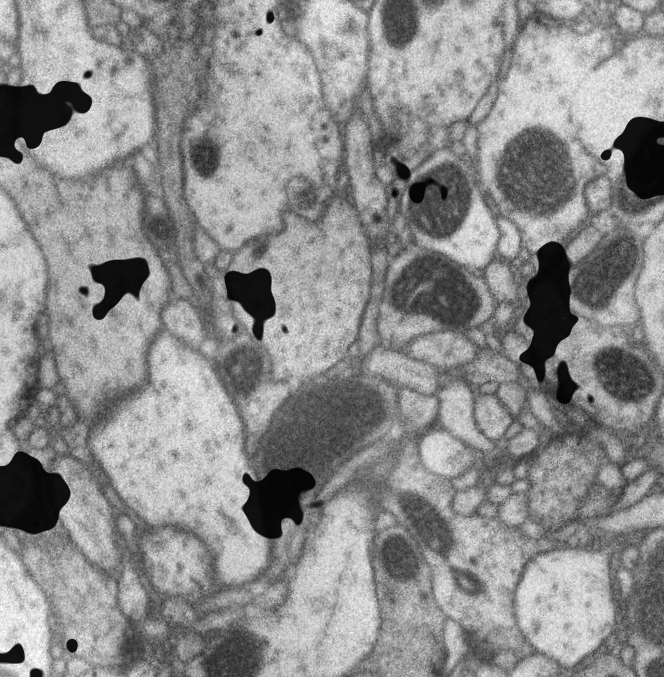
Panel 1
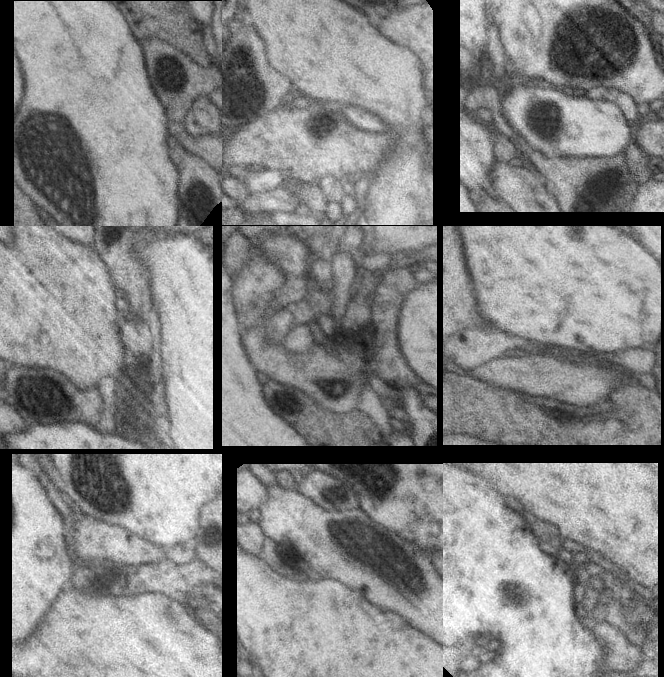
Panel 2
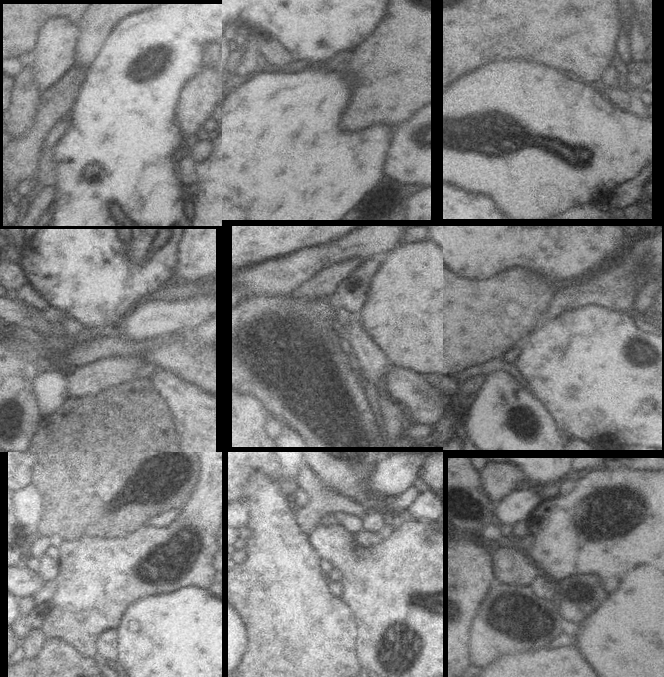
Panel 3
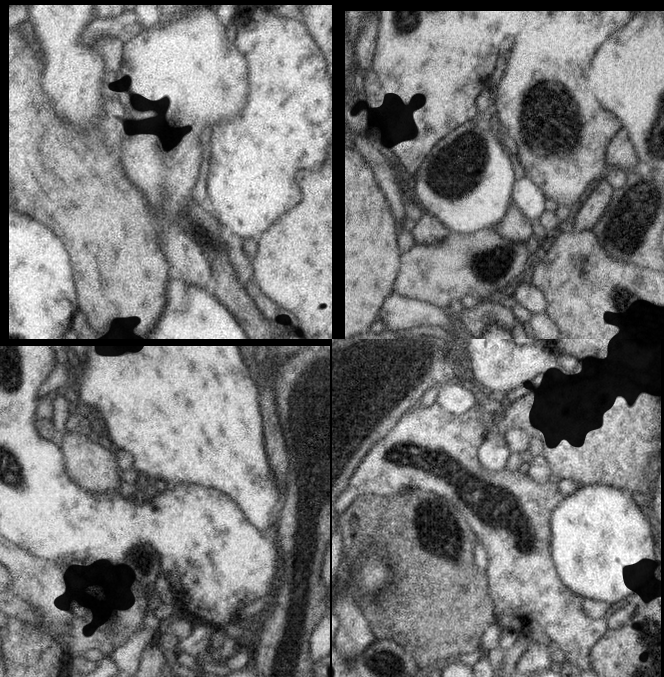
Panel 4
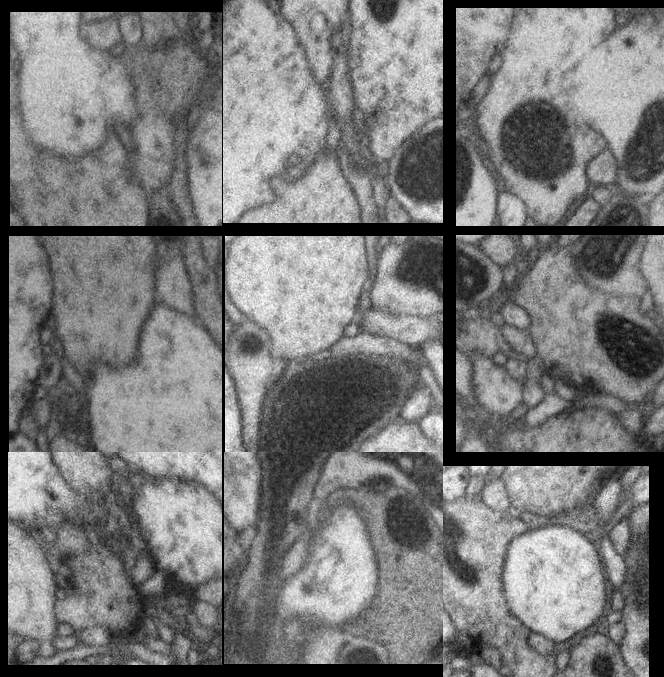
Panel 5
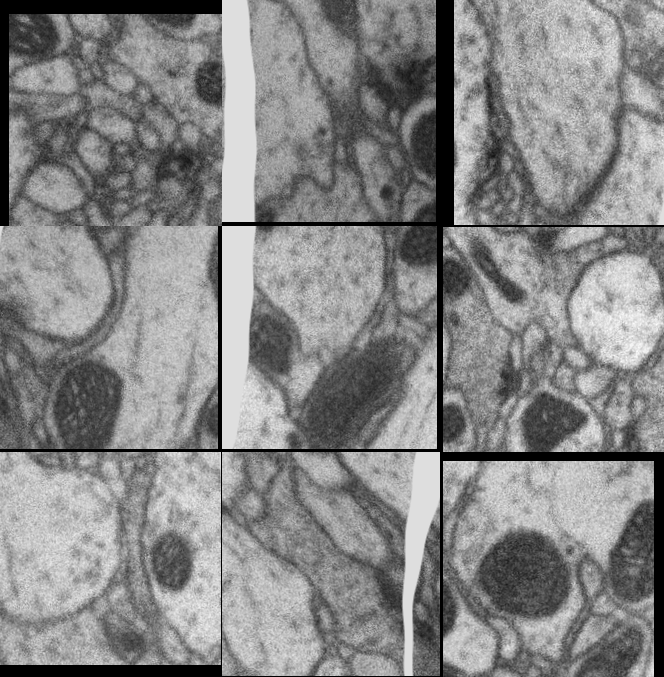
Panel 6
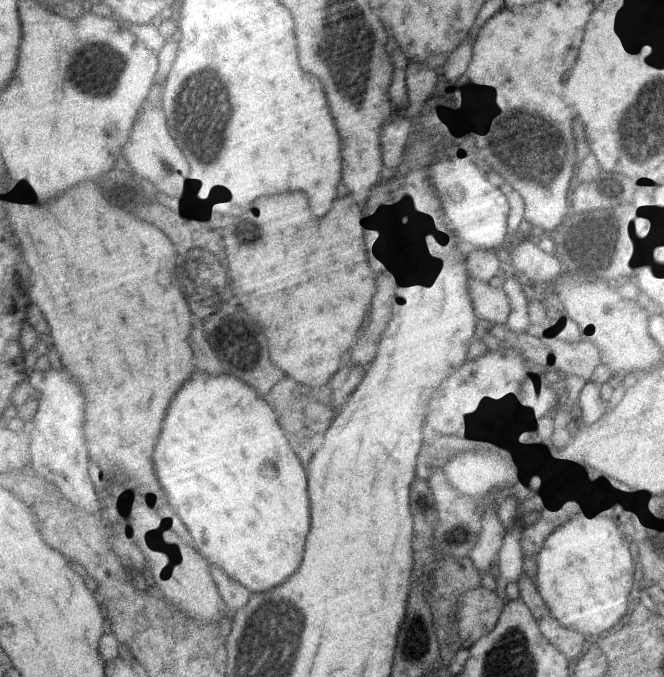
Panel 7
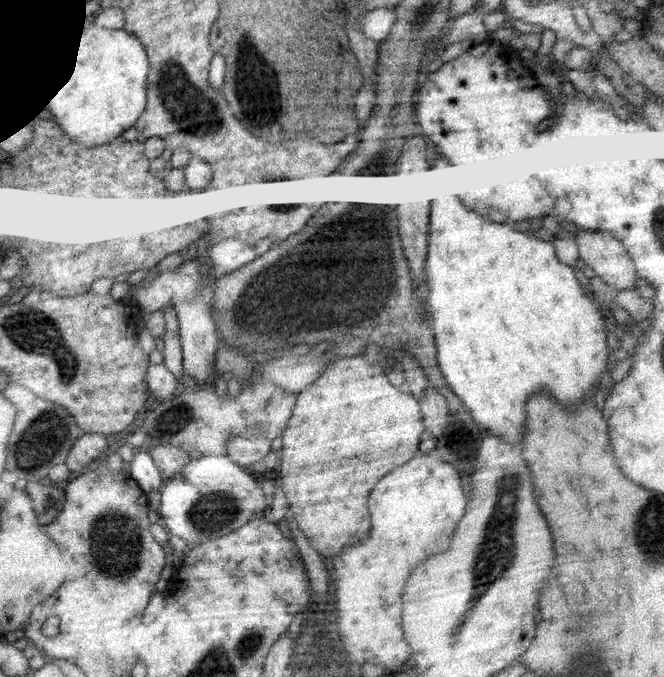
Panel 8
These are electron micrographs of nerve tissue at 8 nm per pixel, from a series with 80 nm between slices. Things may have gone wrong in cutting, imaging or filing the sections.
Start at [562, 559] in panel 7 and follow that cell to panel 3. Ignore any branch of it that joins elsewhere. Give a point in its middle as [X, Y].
[172, 646]

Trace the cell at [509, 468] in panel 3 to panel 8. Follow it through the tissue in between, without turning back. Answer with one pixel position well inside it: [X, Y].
[167, 458]

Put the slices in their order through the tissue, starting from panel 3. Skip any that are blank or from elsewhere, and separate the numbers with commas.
3, 8, 4, 5, 1, 6, 2, 7

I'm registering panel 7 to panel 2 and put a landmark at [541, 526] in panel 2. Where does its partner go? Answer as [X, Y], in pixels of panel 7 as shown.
[45, 325]

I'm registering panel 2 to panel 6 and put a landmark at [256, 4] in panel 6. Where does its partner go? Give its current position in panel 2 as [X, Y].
[308, 594]

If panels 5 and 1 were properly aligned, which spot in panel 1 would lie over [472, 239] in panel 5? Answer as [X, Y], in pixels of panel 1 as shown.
[470, 260]

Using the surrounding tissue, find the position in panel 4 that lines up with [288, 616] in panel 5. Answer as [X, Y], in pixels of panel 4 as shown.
[319, 629]

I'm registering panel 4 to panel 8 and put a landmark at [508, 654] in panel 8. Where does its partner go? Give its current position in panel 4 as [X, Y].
[140, 43]

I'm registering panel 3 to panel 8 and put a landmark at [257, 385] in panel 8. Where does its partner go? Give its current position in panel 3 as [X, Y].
[401, 412]

